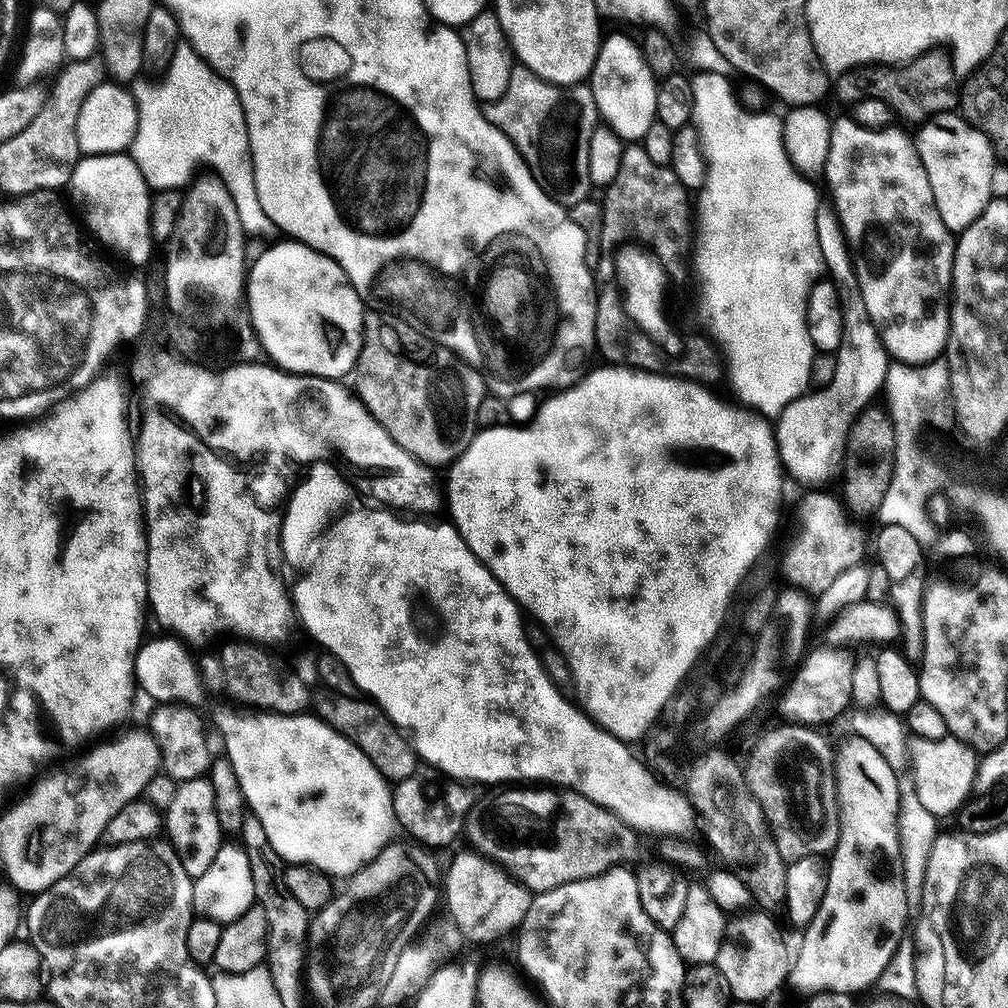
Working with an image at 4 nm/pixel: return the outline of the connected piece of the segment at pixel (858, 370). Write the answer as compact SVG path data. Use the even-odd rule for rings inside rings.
M831 201L816 205L815 230L822 250L825 269L838 292L843 314L843 338L834 358L838 360L834 374L824 388L809 391L788 403L777 416L773 436L781 467L802 482L822 482L832 472L834 458L847 445L852 416L863 411L885 387L890 357L880 340L880 334L869 316L862 298L850 242ZM847 410L851 413L848 414ZM777 423L777 424L776 424Z

